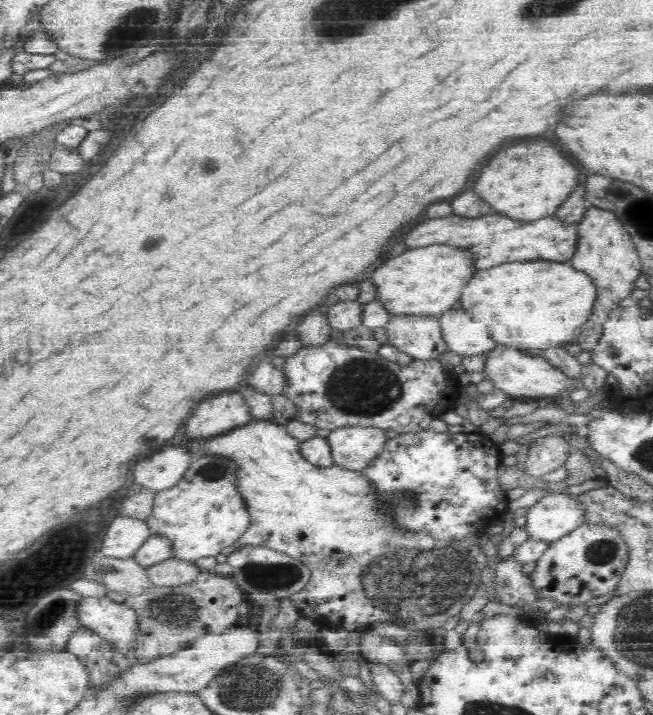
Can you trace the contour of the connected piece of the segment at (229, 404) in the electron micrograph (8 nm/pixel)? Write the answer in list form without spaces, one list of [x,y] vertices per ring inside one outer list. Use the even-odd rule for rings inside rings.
[[[222,394],[214,400],[202,402],[186,420],[184,436],[192,442],[206,442],[253,421],[250,407],[241,394]]]

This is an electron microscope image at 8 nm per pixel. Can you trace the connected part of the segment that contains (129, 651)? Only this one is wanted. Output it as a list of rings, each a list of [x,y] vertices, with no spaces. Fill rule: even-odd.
[[[87,592],[86,598],[81,600],[77,606],[78,623],[96,631],[104,640],[113,645],[113,649],[119,654],[128,657],[134,656],[136,646],[136,638],[140,632],[139,614],[126,603],[116,603],[109,600],[108,597],[96,598],[91,592]]]

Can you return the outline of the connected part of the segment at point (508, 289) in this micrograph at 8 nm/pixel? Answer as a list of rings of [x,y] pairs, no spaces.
[[[528,260],[480,270],[462,294],[462,306],[482,322],[494,340],[525,352],[574,344],[580,328],[592,318],[598,296],[594,279],[570,262]]]

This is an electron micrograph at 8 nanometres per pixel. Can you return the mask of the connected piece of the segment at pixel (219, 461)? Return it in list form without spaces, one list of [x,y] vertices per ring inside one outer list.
[[[204,452],[194,457],[176,486],[158,492],[154,510],[146,522],[153,534],[168,536],[175,543],[175,558],[197,563],[222,559],[227,547],[250,528],[250,510],[238,486],[240,470],[242,466],[234,458]]]

